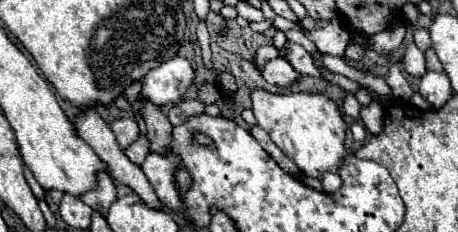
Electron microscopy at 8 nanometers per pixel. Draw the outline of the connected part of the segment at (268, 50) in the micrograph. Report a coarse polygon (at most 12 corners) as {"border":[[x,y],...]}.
{"border":[[265,44],[257,50],[257,68],[271,58],[287,52],[287,48],[275,48]]}

